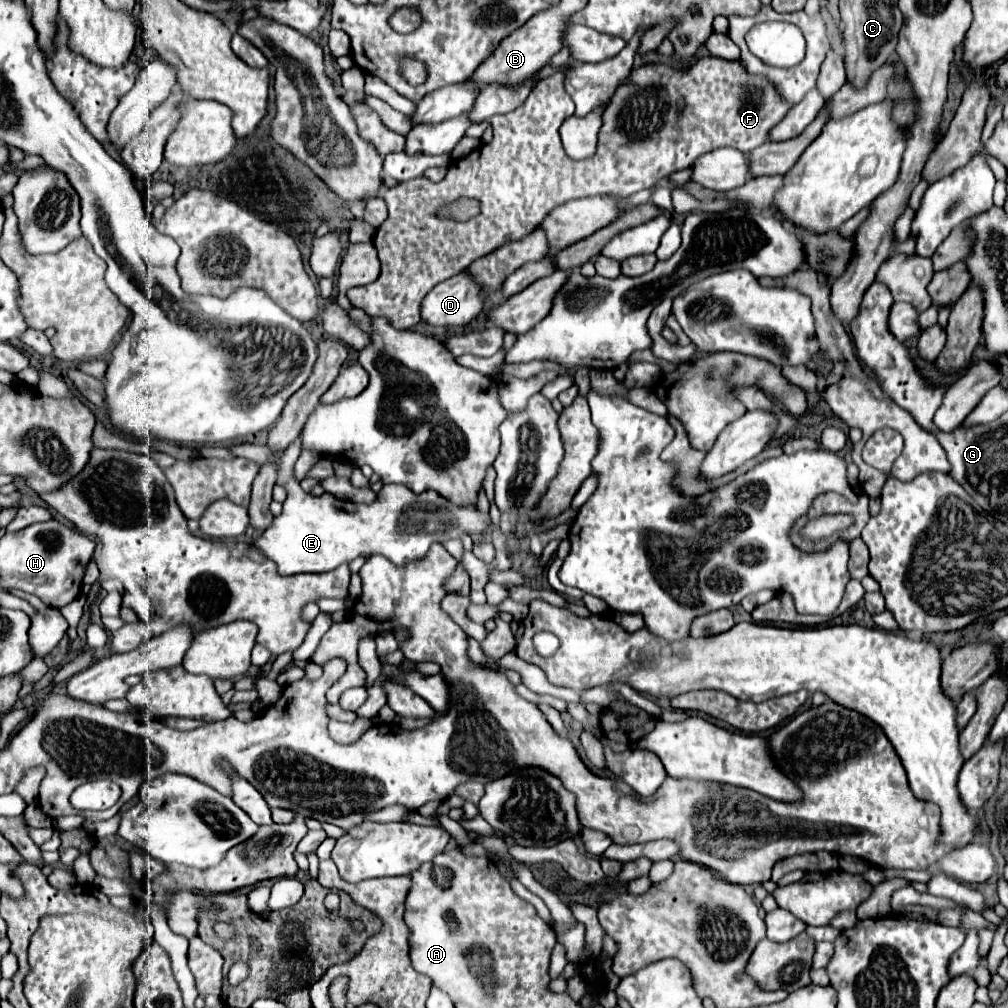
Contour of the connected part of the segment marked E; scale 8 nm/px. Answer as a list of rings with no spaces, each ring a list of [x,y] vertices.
[[[301,434],[285,448],[285,452],[279,452],[279,456],[277,456],[277,460],[279,460],[277,462],[277,484],[281,488],[285,488],[285,492],[287,492],[287,500],[283,502],[283,512],[273,520],[271,528],[265,530],[255,542],[255,546],[277,564],[279,574],[283,574],[283,576],[303,574],[303,572],[311,572],[311,574],[331,572],[337,566],[355,560],[357,556],[373,556],[373,554],[381,554],[401,566],[401,564],[411,562],[413,558],[423,558],[423,554],[435,542],[443,544],[451,538],[461,538],[465,534],[481,536],[491,526],[489,512],[481,512],[477,508],[477,504],[461,506],[461,504],[455,504],[455,502],[443,498],[435,490],[425,490],[421,494],[415,494],[407,486],[401,486],[401,484],[385,484],[377,492],[379,498],[375,498],[375,502],[371,502],[371,504],[341,500],[329,492],[323,492],[321,496],[311,496],[307,492],[303,492],[303,488],[299,486],[299,480],[293,474],[293,464],[299,458],[299,454],[301,454]]]

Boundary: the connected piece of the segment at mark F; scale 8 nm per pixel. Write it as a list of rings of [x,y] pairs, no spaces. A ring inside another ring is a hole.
[[[707,56],[699,58],[685,72],[673,70],[665,64],[645,64],[633,70],[629,80],[619,86],[609,110],[603,114],[597,154],[593,158],[575,162],[567,158],[559,138],[559,120],[567,118],[567,98],[559,96],[559,72],[555,72],[533,86],[523,106],[505,116],[493,116],[493,140],[481,144],[461,160],[453,160],[447,166],[447,174],[441,182],[433,184],[431,180],[419,176],[383,192],[389,218],[375,232],[373,240],[381,260],[381,274],[367,286],[349,288],[347,298],[351,306],[361,308],[367,316],[387,318],[395,330],[413,328],[417,322],[421,322],[419,304],[435,284],[459,274],[473,260],[495,250],[495,246],[531,234],[553,208],[587,196],[627,198],[639,190],[653,188],[669,174],[689,168],[701,154],[721,146],[731,146],[747,154],[767,140],[769,130],[783,120],[783,116],[789,112],[789,106],[791,104],[779,96],[771,80],[759,74],[749,74],[737,60]],[[461,196],[477,198],[481,202],[481,216],[465,224],[439,220],[435,216],[437,206],[449,204]]]

